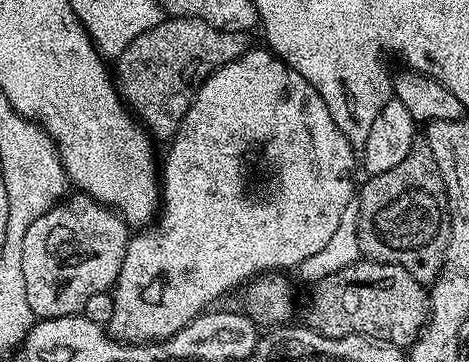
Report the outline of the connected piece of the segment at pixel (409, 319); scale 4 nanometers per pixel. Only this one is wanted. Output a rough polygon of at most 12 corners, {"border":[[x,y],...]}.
{"border":[[357,260],[316,281],[324,336],[408,346],[429,293],[403,266]]}

